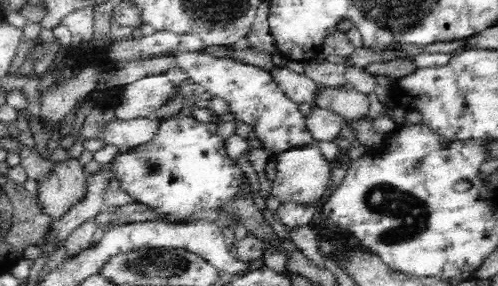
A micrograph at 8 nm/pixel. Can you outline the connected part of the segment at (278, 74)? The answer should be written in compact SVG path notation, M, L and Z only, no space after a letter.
M272 66L271 77L275 83L291 98L291 101L302 103L312 102L312 97L318 92L317 83L304 73L290 71L287 67Z

